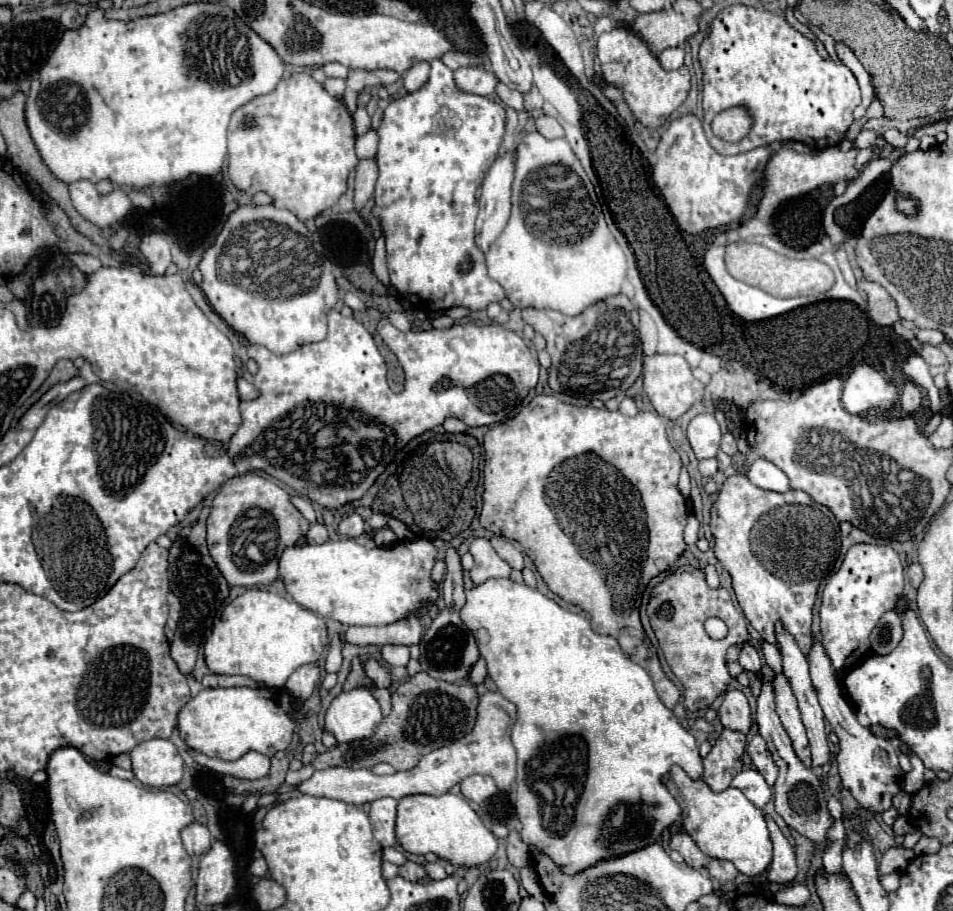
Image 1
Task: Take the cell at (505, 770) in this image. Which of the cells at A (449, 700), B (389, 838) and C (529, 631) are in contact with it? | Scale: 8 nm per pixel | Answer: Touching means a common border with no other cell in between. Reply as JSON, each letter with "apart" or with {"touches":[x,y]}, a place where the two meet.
{"A":{"touches":[447,744]},"B":{"touches":[383,797]},"C":{"touches":[510,736]}}

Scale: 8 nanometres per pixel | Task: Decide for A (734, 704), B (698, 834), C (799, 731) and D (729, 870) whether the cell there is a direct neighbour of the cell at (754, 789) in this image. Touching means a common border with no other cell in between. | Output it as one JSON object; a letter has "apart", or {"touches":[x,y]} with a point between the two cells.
{"A":"apart","B":{"touches":[747,797]},"C":"apart","D":"apart"}

